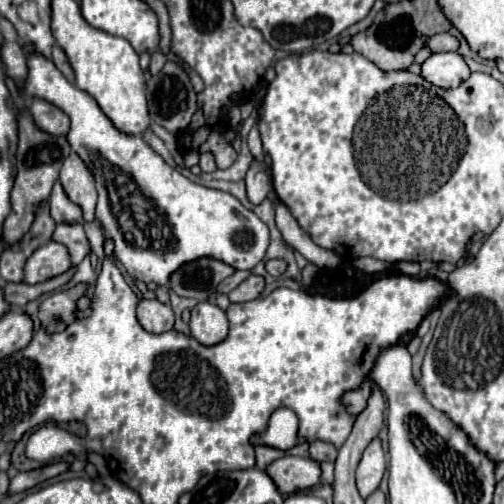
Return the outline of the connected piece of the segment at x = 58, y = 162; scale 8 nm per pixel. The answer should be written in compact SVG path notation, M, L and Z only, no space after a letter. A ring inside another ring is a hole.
M24 110L24 112L18 112L18 152L16 152L16 182L14 182L14 188L12 188L12 194L10 194L10 214L6 216L4 220L4 242L6 244L12 244L16 240L22 238L22 234L28 232L32 220L34 220L34 208L46 200L50 196L50 190L54 186L54 182L58 180L58 174L60 174L60 168L62 168L62 162L64 162L64 156L70 154L70 144L66 140L66 136L54 136L54 134L48 134L44 130L40 130L30 112Z

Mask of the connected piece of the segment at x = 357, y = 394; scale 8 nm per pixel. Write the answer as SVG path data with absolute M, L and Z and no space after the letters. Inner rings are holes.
M364 380L364 384L358 390L352 390L352 392L348 392L344 396L344 404L348 404L352 414L360 414L364 410L364 406L366 406L368 396L370 396L370 382Z

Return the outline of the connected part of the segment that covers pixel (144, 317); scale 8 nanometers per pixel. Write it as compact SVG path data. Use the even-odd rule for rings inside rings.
M142 300L136 308L136 318L146 332L162 334L174 328L174 312L170 306L158 300Z

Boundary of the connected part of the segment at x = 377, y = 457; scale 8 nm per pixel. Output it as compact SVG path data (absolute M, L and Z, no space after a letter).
M374 438L366 446L356 470L356 486L362 498L368 498L380 486L384 472L386 472L386 452L382 448L380 438Z

